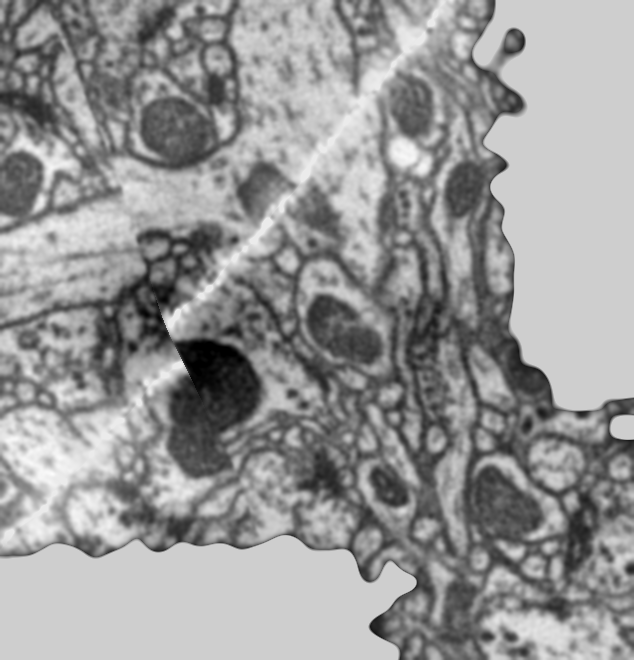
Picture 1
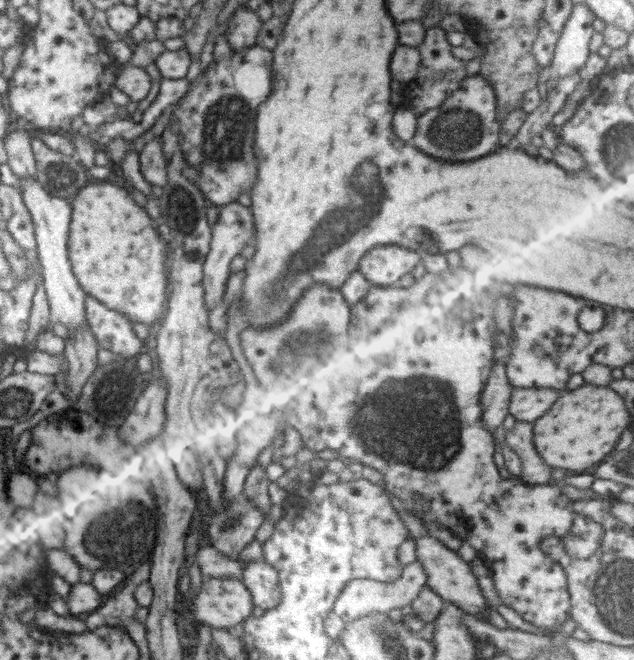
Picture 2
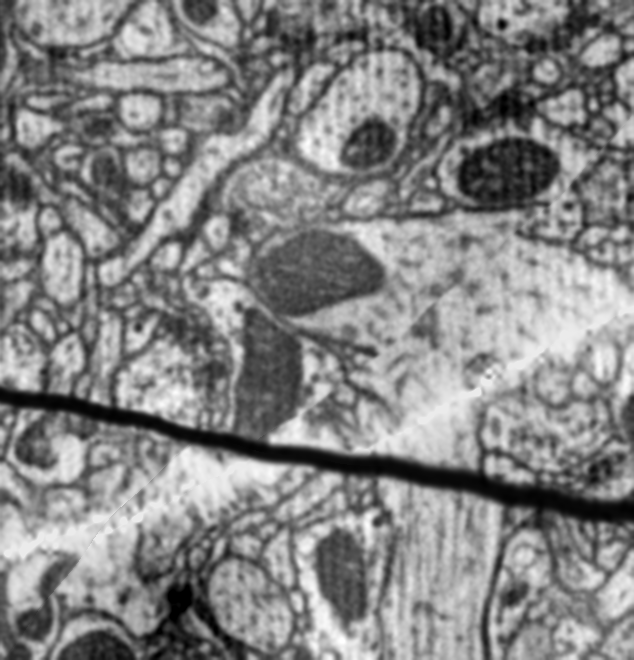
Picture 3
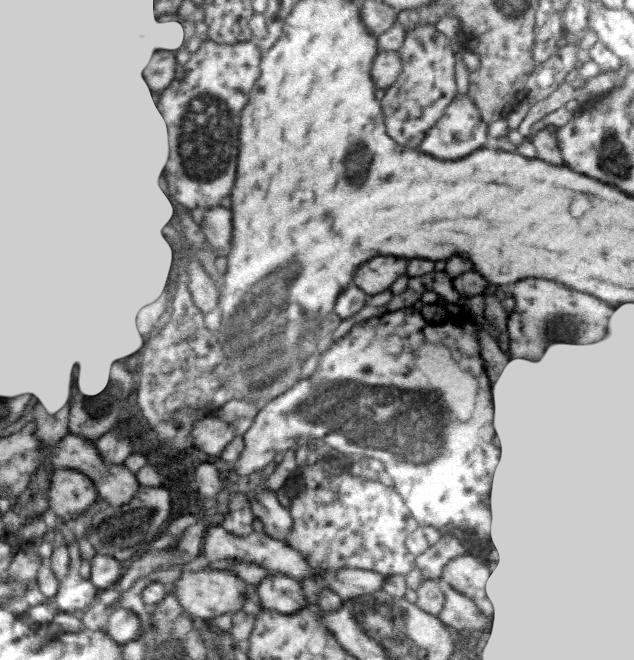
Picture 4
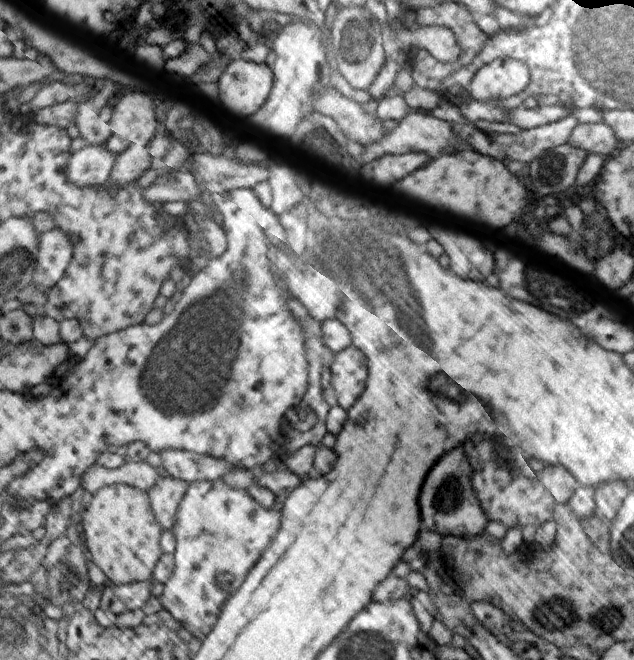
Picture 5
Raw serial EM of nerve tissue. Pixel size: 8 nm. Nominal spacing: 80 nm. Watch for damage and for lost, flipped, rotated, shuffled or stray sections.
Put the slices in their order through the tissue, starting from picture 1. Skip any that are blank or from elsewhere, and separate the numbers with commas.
1, 2, 5, 4, 3

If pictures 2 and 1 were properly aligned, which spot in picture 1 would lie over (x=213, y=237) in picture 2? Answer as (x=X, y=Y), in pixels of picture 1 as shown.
(x=430, y=216)

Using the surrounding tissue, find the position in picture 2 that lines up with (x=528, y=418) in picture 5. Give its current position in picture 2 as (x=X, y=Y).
(x=356, y=116)

